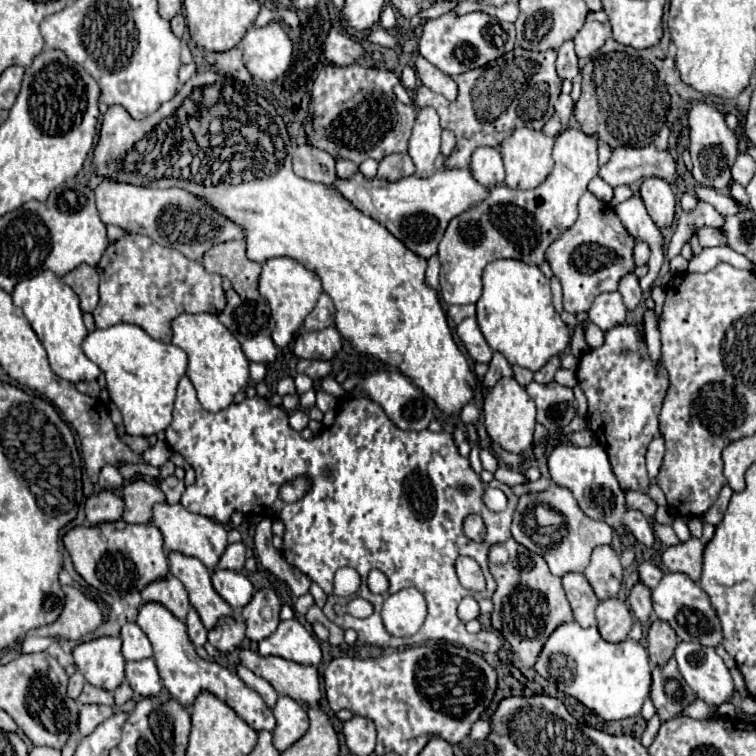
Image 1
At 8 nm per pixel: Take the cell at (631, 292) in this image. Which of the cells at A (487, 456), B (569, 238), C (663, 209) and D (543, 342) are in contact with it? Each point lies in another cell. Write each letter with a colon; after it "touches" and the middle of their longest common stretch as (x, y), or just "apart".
A: apart
B: touches (621, 279)
C: apart
D: apart

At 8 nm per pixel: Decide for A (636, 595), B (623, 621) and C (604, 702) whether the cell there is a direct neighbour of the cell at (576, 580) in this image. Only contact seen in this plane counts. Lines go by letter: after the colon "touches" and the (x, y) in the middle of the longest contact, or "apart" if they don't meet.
A: apart
B: touches (595, 614)
C: touches (583, 627)

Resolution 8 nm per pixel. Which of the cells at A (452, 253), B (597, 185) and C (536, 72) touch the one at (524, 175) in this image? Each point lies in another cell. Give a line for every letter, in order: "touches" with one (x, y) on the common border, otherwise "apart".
A: touches (540, 183)
B: apart
C: touches (516, 129)

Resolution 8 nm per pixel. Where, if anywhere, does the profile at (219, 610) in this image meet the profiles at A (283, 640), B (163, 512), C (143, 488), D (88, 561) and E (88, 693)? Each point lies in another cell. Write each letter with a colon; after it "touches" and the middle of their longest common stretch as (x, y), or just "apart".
A: apart
B: touches (191, 557)
C: apart
D: touches (168, 562)
E: apart

